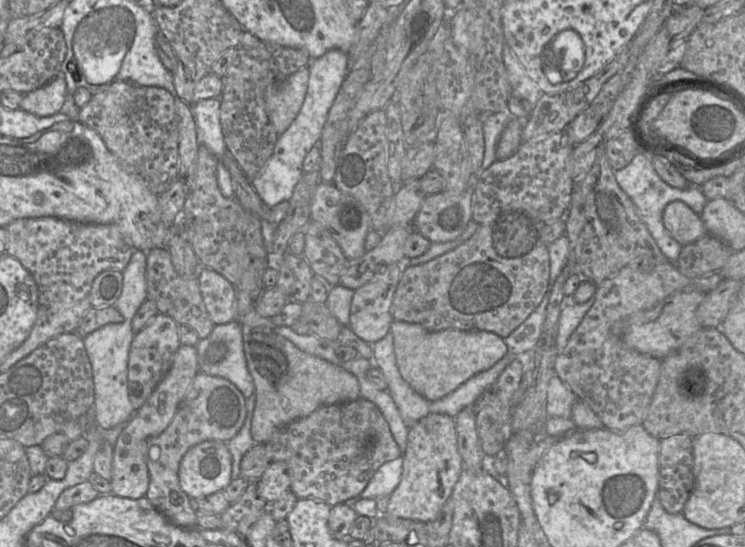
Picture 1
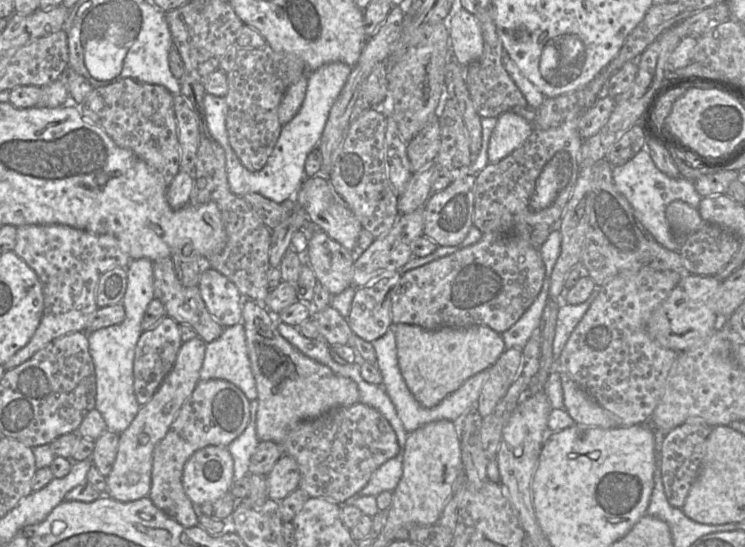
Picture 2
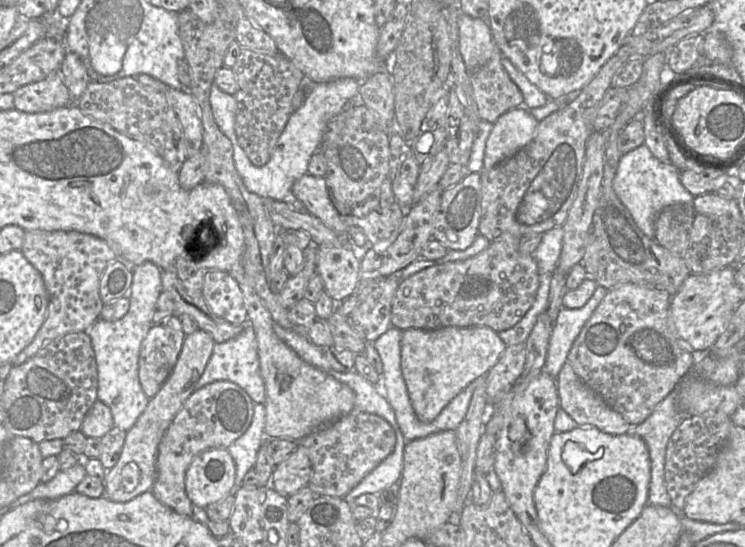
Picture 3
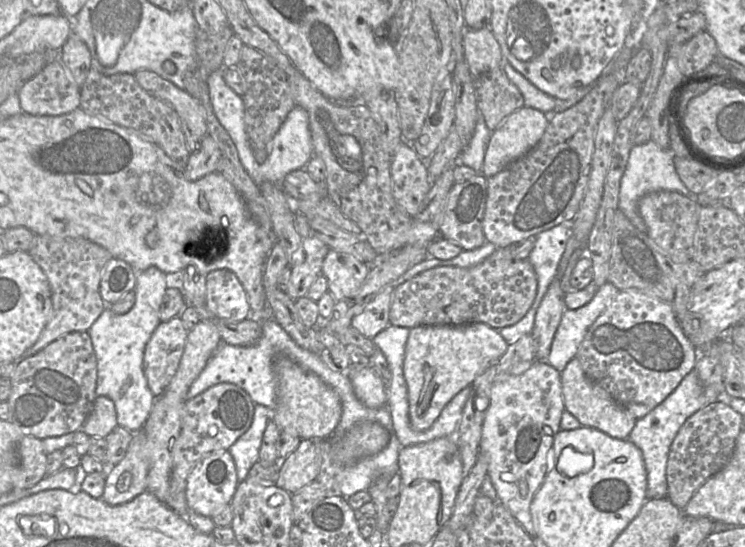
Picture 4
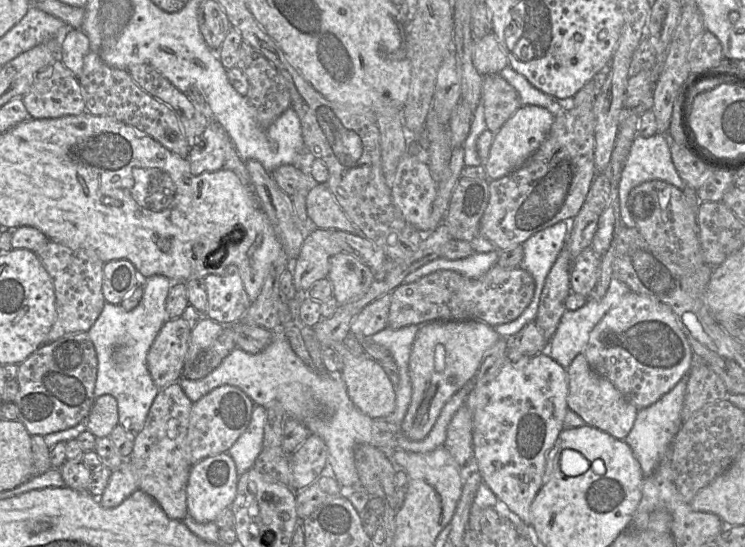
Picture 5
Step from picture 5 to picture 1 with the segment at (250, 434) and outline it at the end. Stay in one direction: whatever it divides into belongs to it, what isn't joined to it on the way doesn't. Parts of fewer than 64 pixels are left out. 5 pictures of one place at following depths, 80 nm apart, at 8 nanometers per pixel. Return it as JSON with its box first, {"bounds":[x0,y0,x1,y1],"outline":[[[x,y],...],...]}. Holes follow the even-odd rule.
{"bounds":[227,395,256,480],"outline":[[[251,395],[246,399],[245,405],[247,415],[244,424],[238,431],[238,433],[227,442],[227,447],[231,453],[232,468],[231,468],[231,480],[240,478],[240,462],[244,454],[251,449],[255,442],[251,436],[251,421],[255,408],[256,396]]]}

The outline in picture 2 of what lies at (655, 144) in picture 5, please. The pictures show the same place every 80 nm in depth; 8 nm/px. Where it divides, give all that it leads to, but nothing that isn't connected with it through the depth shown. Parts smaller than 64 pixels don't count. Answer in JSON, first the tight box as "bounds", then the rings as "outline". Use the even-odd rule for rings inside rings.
{"bounds":[613,148,702,251],"outline":[[[643,148],[624,165],[613,166],[613,182],[616,189],[631,204],[634,215],[641,225],[660,245],[668,250],[677,251],[684,237],[678,237],[672,231],[666,219],[666,208],[671,202],[681,200],[698,209],[702,197],[697,192],[694,181],[682,176],[670,178],[657,168],[648,149]]]}

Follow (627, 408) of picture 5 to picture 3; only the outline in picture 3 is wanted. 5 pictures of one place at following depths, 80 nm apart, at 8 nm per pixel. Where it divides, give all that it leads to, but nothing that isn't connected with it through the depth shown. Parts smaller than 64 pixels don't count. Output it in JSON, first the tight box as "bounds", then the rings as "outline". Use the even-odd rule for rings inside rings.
{"bounds":[556,362,631,435],"outline":[[[565,362],[556,379],[560,407],[581,427],[596,427],[600,431],[620,435],[631,431],[625,419],[610,407],[595,391],[589,388],[574,372],[569,362]]]}

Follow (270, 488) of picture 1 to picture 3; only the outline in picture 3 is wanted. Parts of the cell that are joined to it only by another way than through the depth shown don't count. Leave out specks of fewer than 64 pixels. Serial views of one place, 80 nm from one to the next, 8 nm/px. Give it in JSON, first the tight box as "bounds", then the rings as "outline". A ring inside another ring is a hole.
{"bounds":[270,448,311,497],"outline":[[[296,448],[274,467],[270,486],[279,494],[289,497],[308,485],[311,462],[306,448]]]}

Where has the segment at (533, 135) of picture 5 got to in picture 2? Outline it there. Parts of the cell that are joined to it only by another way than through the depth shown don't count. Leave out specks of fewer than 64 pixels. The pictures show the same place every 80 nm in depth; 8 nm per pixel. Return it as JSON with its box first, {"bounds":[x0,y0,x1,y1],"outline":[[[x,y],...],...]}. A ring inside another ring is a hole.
{"bounds":[489,111,533,163],"outline":[[[512,111],[498,117],[489,146],[489,163],[497,163],[518,149],[533,132],[533,124]]]}

